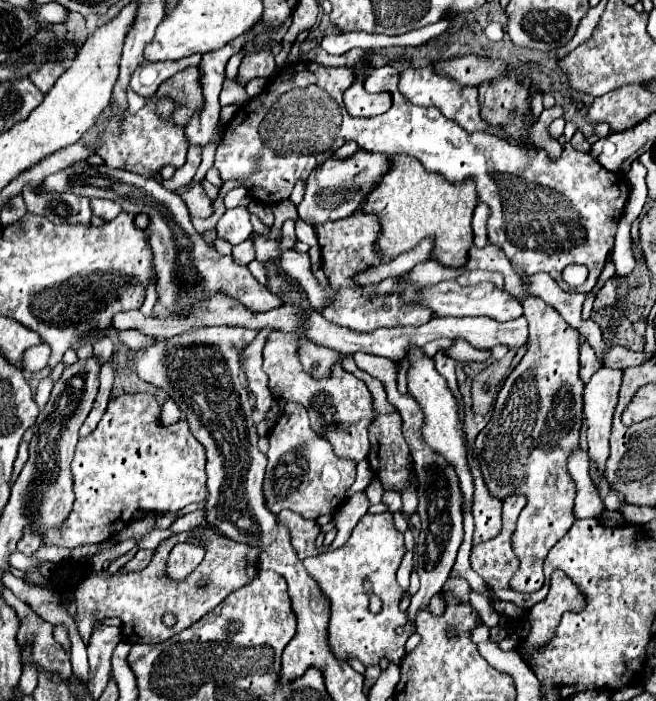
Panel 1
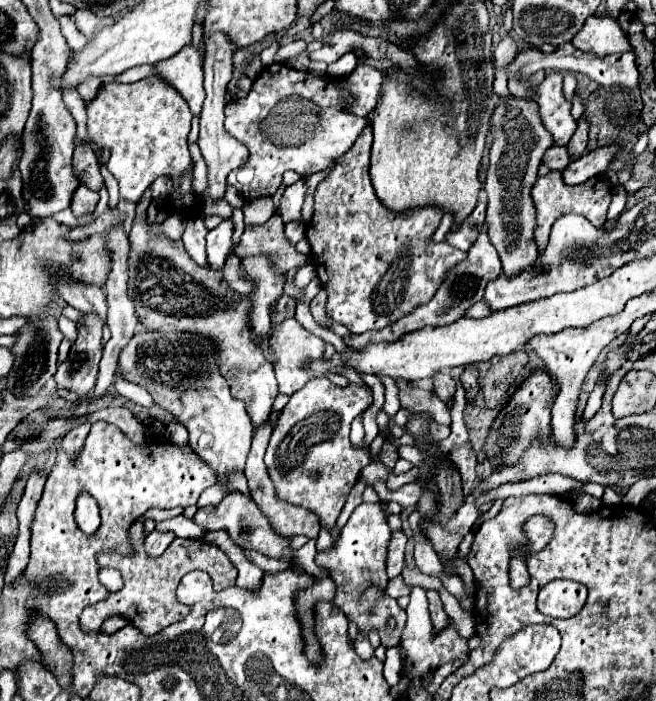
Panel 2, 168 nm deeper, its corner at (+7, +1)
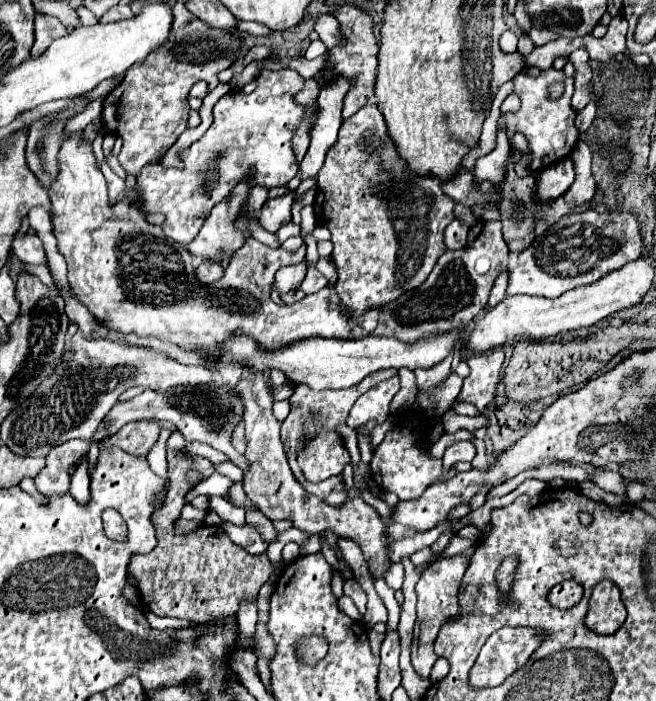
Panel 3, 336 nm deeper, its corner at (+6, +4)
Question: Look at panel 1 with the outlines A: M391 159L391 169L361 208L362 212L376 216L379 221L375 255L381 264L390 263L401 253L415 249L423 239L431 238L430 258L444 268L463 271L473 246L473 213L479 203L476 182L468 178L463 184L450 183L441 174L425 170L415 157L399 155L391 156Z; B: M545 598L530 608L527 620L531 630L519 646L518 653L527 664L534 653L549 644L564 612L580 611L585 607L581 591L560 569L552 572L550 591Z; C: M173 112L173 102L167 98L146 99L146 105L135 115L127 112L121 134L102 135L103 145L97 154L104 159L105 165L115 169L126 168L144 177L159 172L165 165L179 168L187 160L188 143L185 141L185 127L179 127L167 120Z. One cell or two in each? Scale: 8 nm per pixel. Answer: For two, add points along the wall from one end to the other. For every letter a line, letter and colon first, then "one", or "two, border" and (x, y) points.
A: one
B: one
C: one

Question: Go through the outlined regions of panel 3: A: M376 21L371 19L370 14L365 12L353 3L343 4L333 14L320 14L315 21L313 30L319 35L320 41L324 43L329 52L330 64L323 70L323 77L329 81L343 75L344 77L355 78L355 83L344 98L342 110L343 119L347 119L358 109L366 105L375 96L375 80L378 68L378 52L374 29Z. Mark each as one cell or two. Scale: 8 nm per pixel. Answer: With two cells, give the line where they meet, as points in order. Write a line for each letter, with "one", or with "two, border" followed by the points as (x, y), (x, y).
A: two, border (334, 13), (344, 40), (328, 51)

